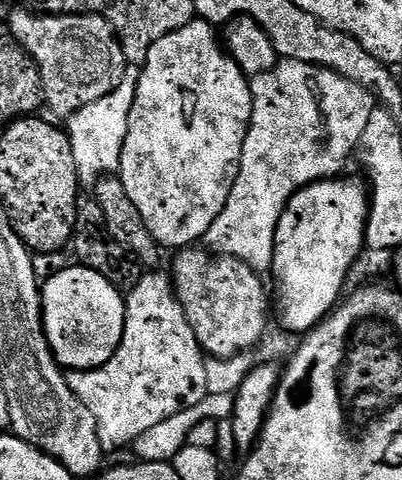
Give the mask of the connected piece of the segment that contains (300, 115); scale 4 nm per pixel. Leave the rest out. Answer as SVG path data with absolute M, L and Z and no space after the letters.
M286 59L276 60L275 66L268 73L250 78L249 84L251 122L241 151L239 174L233 183L233 191L229 191L229 199L221 215L213 219L213 227L209 227L202 244L212 254L235 257L251 269L267 271L273 263L275 232L284 207L298 189L312 185L315 181L338 178L346 170L343 168L351 152L359 149L359 140L363 137L365 127L373 119L373 98L367 90L357 83L346 81L332 69Z

